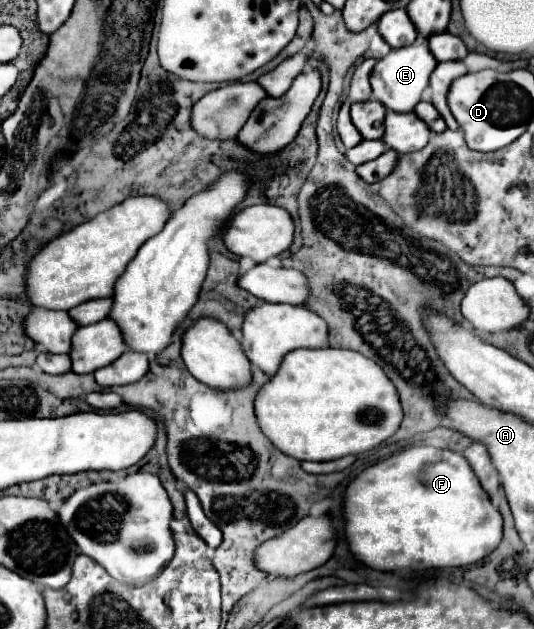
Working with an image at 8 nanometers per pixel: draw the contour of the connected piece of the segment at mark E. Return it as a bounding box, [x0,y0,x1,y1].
[370,40,438,112]

